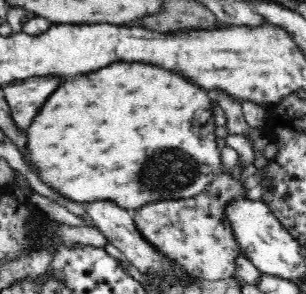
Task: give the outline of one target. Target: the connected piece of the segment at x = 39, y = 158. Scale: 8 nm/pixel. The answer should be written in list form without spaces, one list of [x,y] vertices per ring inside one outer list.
[[[114,63],[108,67],[102,67],[94,73],[82,75],[78,81],[66,81],[42,107],[42,113],[34,119],[34,123],[28,129],[29,153],[32,153],[31,159],[36,161],[36,165],[42,169],[39,177],[46,183],[57,187],[61,193],[67,195],[73,201],[86,204],[94,199],[111,199],[129,211],[142,207],[148,201],[158,201],[158,199],[186,199],[196,197],[201,194],[220,174],[223,173],[222,155],[216,141],[215,129],[216,113],[212,99],[208,97],[207,89],[198,87],[198,83],[190,81],[188,77],[168,71],[158,65],[148,65],[148,63]]]

